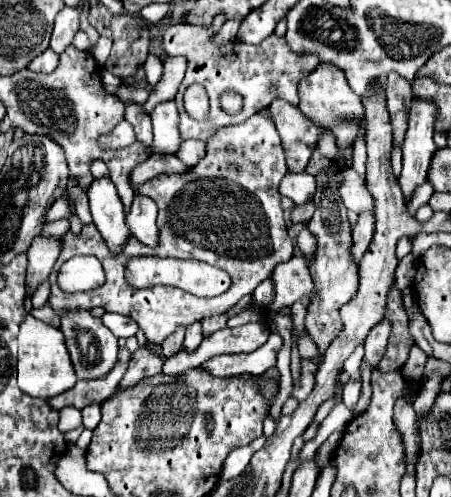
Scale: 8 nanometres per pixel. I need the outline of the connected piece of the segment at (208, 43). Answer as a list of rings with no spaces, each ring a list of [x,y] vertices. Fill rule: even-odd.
[[[216,16],[210,28],[190,26],[190,24],[172,24],[164,32],[160,60],[172,58],[172,56],[184,56],[188,60],[184,82],[180,84],[178,94],[174,98],[178,112],[180,112],[180,132],[182,132],[184,140],[196,138],[196,140],[206,142],[218,128],[238,124],[238,122],[250,118],[252,114],[266,110],[276,98],[284,98],[284,100],[288,100],[290,104],[296,106],[298,104],[298,80],[302,80],[302,76],[306,76],[306,74],[310,74],[310,70],[314,70],[316,64],[318,64],[318,58],[314,54],[292,52],[286,38],[276,36],[276,34],[270,34],[260,44],[244,44],[244,42],[238,42],[238,40],[220,44],[214,38],[220,32],[224,22],[226,22],[226,16]],[[190,84],[202,84],[208,92],[210,110],[208,110],[206,120],[192,120],[184,110],[182,96],[184,96],[184,90]],[[226,90],[238,92],[244,100],[242,112],[236,114],[236,116],[230,116],[228,112],[224,112],[220,108],[220,94],[226,92]]]

